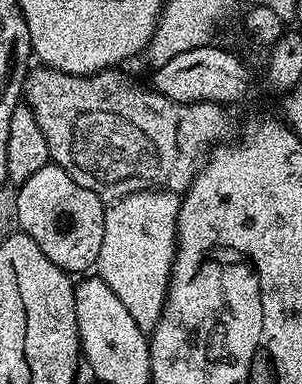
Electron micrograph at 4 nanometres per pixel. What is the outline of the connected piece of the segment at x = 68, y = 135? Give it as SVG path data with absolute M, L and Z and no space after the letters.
M116 68L89 75L39 69L29 73L24 83L23 97L34 112L34 120L38 120L38 126L42 128L42 136L46 136L49 159L61 166L72 177L74 184L90 188L90 192L105 200L119 200L140 190L187 190L210 151L232 126L232 118L221 103L175 102L151 88L143 90L127 82Z

